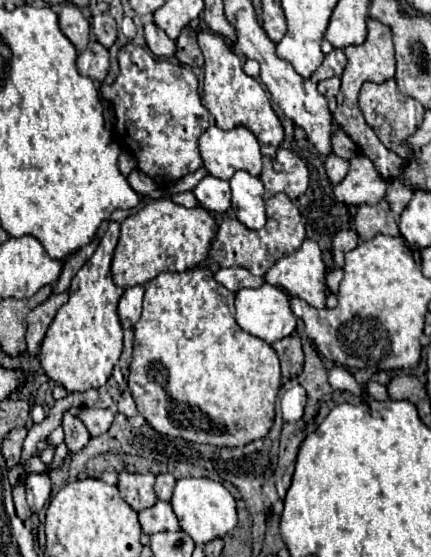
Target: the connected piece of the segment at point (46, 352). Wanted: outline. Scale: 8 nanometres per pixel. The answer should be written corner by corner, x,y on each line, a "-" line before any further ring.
110,222
92,258
72,278
70,300
56,312
38,352
40,366
48,378
64,386
68,392
84,392
88,388
104,386
122,352
122,326
116,308
124,290
112,282
110,272
118,234
120,224

